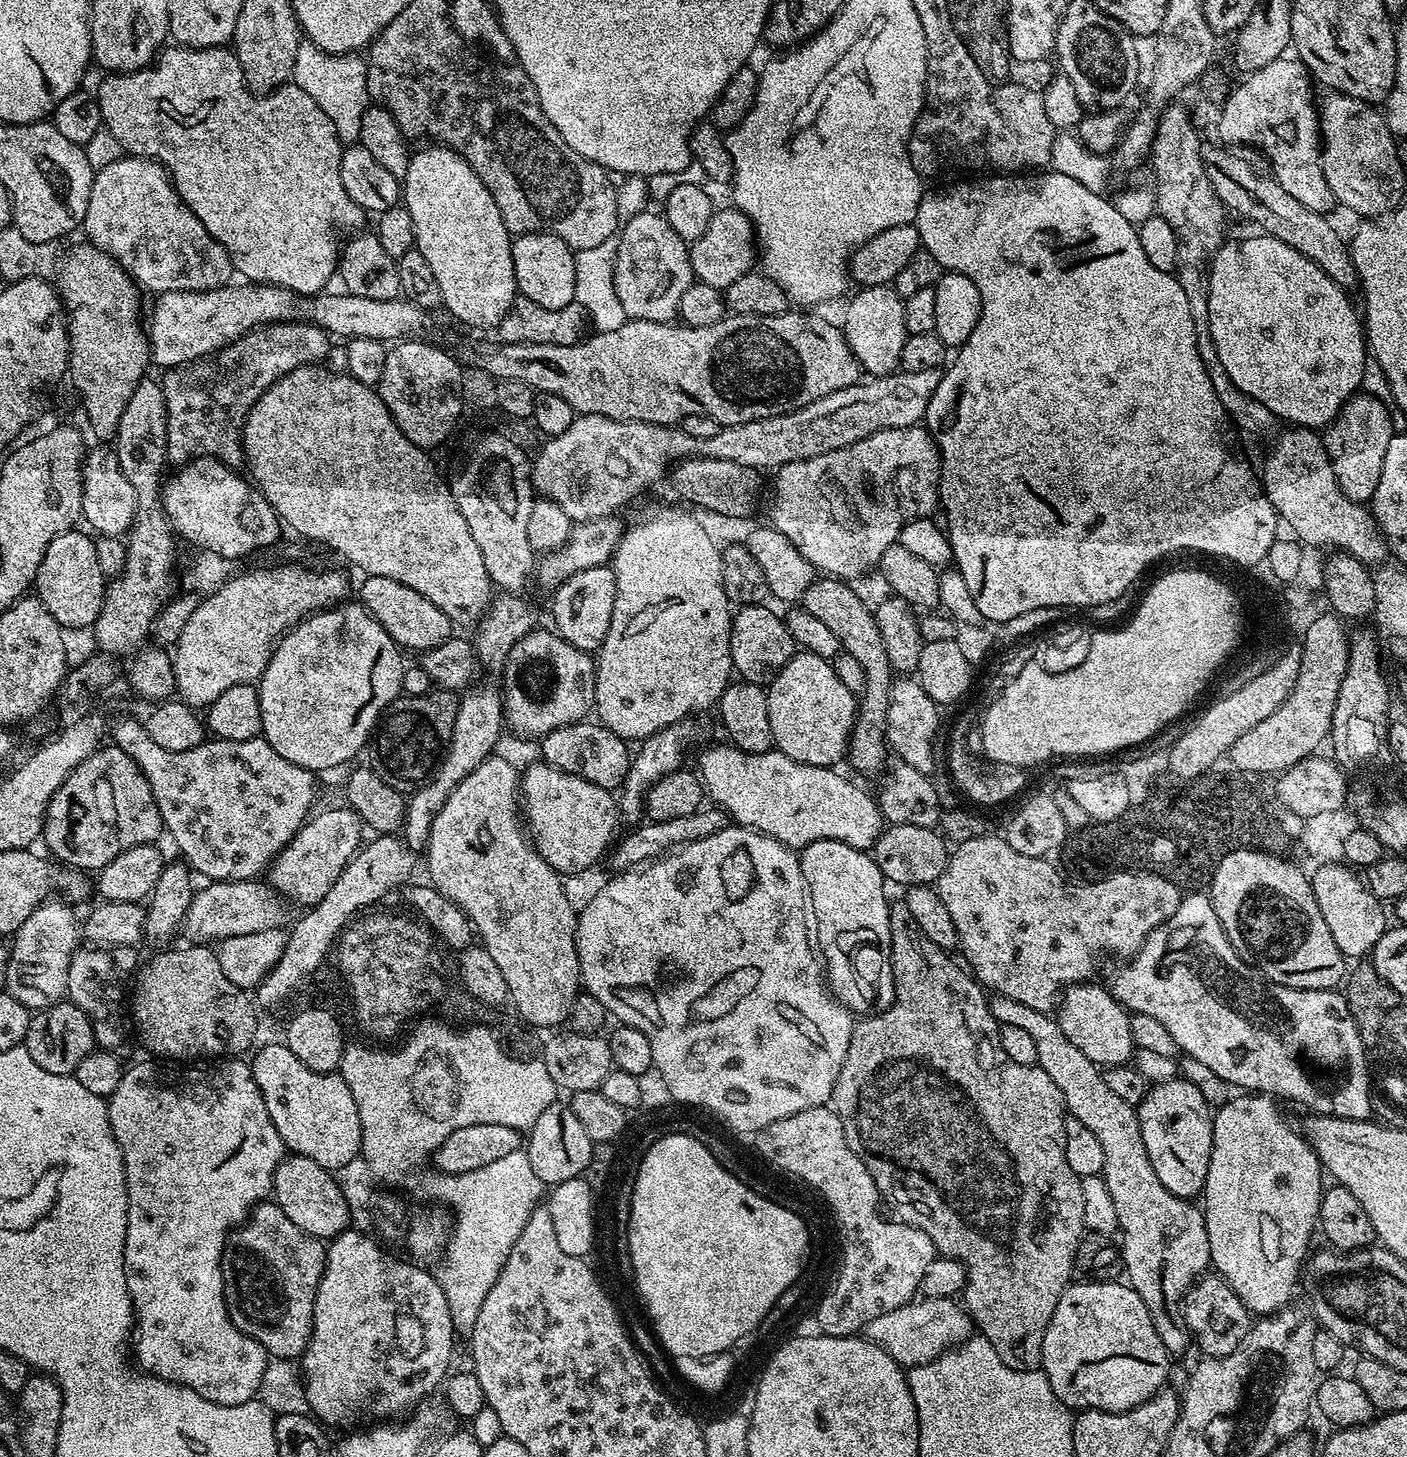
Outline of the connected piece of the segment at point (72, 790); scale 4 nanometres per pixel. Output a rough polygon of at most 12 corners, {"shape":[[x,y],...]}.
{"shape":[[98,747],[48,797],[42,843],[105,868],[165,831],[150,782]]}

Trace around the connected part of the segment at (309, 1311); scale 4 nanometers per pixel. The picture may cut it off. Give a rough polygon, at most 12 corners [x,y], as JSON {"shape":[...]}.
{"shape":[[262,1202],[220,1259],[238,1330],[296,1362],[325,1241]]}

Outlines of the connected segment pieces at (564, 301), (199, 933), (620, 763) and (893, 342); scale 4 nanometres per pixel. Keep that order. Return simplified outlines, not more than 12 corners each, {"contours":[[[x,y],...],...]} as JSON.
{"contours":[[[545,232],[512,241],[519,295],[558,310],[576,299],[576,258]],[[208,882],[186,932],[208,946],[283,929],[284,903],[264,882]],[[599,722],[567,724],[539,741],[547,763],[616,790],[629,741]],[[861,287],[844,312],[857,365],[897,367],[904,302],[892,287]]]}

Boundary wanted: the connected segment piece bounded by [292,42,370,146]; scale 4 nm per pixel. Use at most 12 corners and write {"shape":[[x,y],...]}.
{"shape":[[298,50],[294,83],[348,146],[370,107],[365,61]]}

